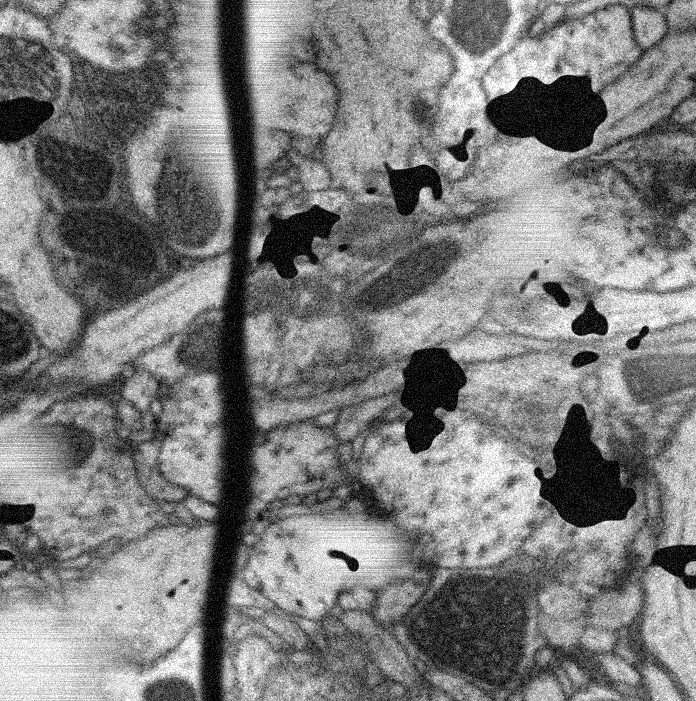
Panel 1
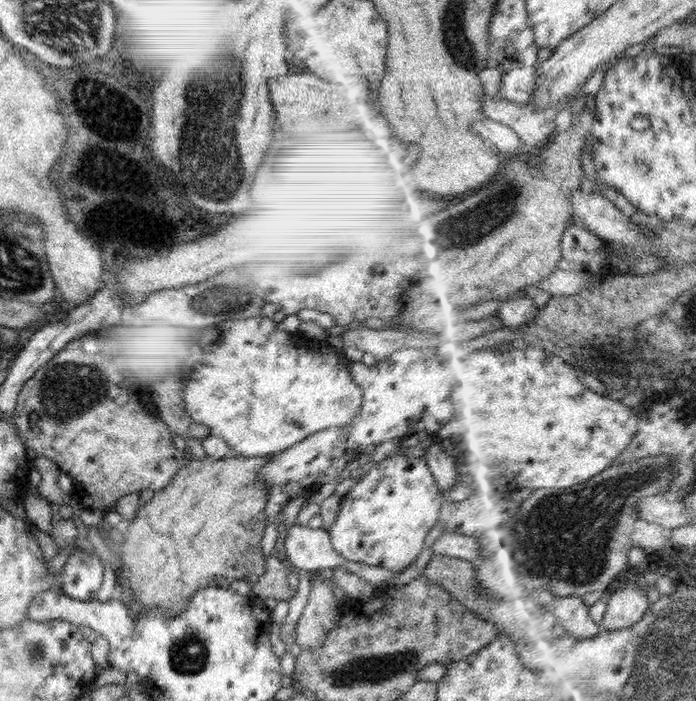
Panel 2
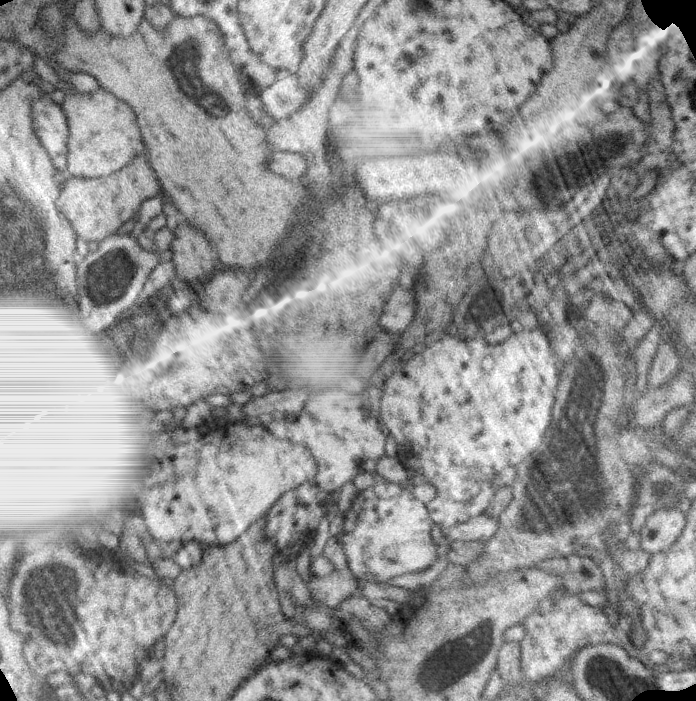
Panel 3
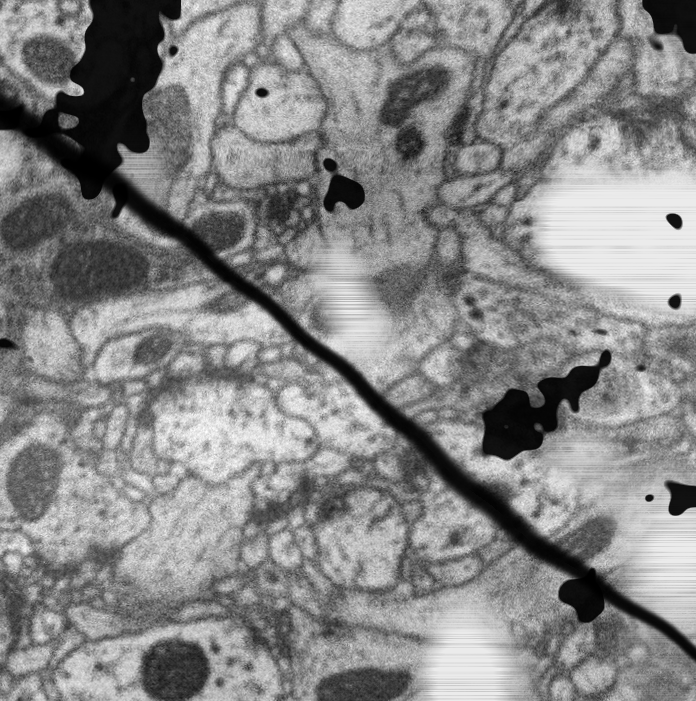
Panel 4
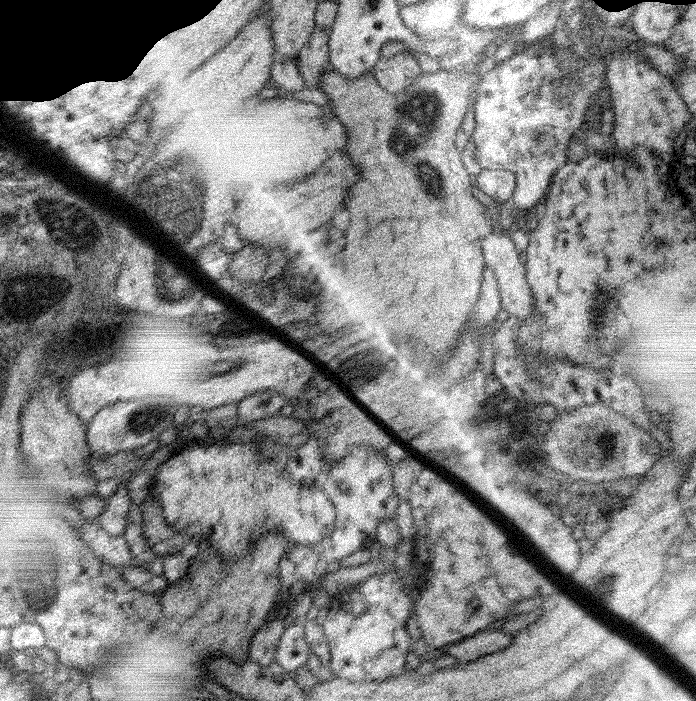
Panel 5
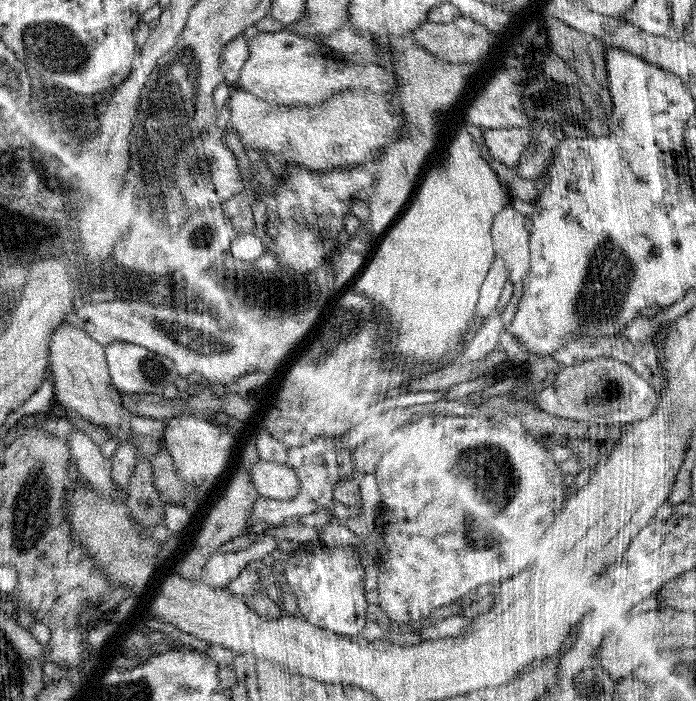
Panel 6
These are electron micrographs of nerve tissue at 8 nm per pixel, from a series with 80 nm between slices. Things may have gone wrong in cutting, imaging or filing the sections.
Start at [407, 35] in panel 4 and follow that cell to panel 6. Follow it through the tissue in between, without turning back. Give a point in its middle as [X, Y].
[465, 39]

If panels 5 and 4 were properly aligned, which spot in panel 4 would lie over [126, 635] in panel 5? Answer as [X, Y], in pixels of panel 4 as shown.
[115, 540]

